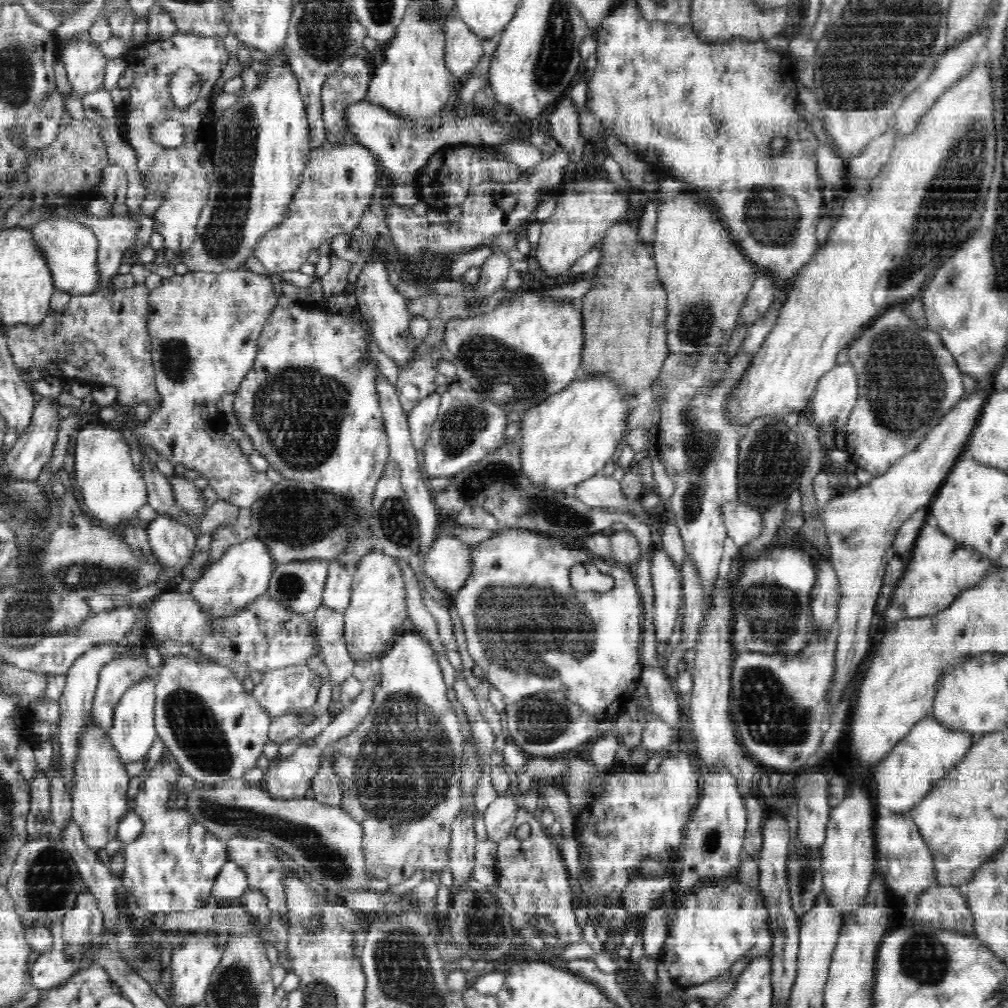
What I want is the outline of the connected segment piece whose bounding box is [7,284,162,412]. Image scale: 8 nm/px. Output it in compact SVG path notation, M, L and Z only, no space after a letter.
M144 284L123 288L103 288L88 295L72 296L68 308L62 316L56 312L50 312L34 331L29 328L14 327L8 331L7 346L16 369L26 380L32 375L32 368L38 368L45 377L50 380L66 380L80 383L88 390L94 386L106 385L116 390L116 402L123 406L135 408L140 403L147 403L151 412L160 410L162 396L159 396L155 384L155 370L153 369L152 354L150 352L150 340L146 335L145 304L148 303L148 294L151 290Z

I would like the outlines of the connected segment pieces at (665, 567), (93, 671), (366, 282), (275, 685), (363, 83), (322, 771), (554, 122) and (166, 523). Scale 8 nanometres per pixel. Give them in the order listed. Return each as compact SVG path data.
M654 551L650 578L654 585L653 622L658 642L668 643L674 634L678 610L683 605L683 574L666 551Z
M100 643L100 646L84 652L76 657L71 667L66 672L66 682L64 692L58 698L59 706L59 741L60 741L60 771L64 775L69 785L69 792L72 794L72 785L74 785L74 761L78 756L79 738L87 724L92 720L93 700L95 690L99 681L99 672L105 664L119 655L117 652L117 644Z
M368 260L363 264L361 273L357 276L355 295L363 319L371 329L378 348L394 360L399 368L408 367L413 361L414 351L421 343L410 332L410 312L407 310L407 301L402 293L398 293L395 286L388 279L388 271L381 261Z
M308 662L298 666L274 668L262 675L261 683L254 686L253 693L260 706L263 706L272 718L293 716L298 711L312 708L322 688L322 677L308 665Z
M358 56L344 59L324 81L321 90L322 115L329 144L332 142L332 134L343 136L342 116L346 108L365 101L372 80L371 68L366 61L366 58Z
M337 751L331 754L318 769L313 779L311 790L314 791L313 798L317 803L326 807L341 807L342 789L336 774L333 774L332 764L336 760Z
M569 97L568 100L560 100L560 104L556 104L548 118L550 121L548 135L568 151L568 159L572 166L584 158L583 150L586 144L586 139L580 133L578 116L579 112Z
M168 514L157 515L144 525L153 554L164 568L181 569L190 562L196 548L196 534Z

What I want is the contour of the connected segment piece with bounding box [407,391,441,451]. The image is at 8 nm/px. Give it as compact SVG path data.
M440 391L430 393L417 401L416 406L407 412L408 426L416 451L423 450L430 437L431 428L439 413Z

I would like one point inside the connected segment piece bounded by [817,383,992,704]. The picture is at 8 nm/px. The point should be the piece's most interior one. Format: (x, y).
(861, 524)

